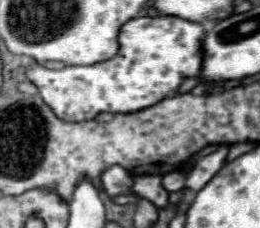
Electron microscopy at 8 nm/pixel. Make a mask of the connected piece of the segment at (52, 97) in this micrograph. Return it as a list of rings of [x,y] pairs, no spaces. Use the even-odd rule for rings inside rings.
[[[135,17],[121,27],[119,33],[119,53],[103,63],[87,65],[87,67],[63,67],[63,69],[47,69],[33,61],[25,75],[39,89],[43,101],[53,109],[53,113],[63,121],[87,121],[95,119],[99,113],[133,113],[153,103],[159,103],[161,97],[169,97],[177,91],[183,79],[197,77],[203,61],[201,41],[205,37],[205,29],[201,23],[177,19],[177,17]]]

